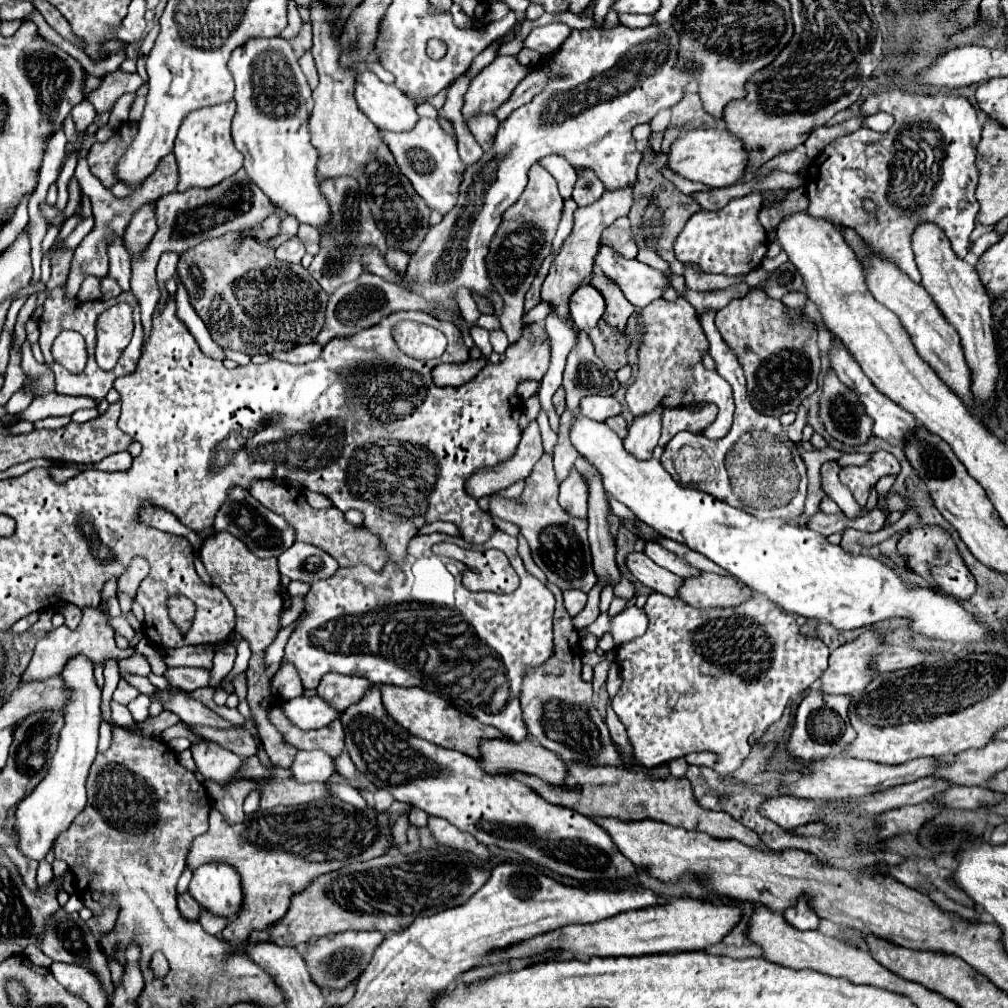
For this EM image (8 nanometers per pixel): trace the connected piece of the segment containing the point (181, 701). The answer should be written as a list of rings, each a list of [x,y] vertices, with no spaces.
[[[157,690],[157,694],[153,698],[161,698],[165,702],[165,710],[175,712],[189,726],[211,726],[211,728],[219,728],[219,730],[229,730],[235,726],[233,722],[221,718],[211,708],[189,698],[187,692],[183,692],[183,690],[179,690],[173,696],[169,694],[169,690]]]

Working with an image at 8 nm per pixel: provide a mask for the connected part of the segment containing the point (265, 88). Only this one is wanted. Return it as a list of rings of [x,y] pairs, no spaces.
[[[281,36],[251,38],[231,54],[229,72],[235,80],[233,100],[237,102],[237,112],[231,124],[231,136],[237,150],[245,156],[243,162],[245,172],[269,196],[269,200],[275,200],[275,204],[285,210],[285,214],[293,214],[299,222],[311,224],[317,230],[321,230],[329,220],[329,206],[321,196],[319,182],[315,176],[317,150],[311,146],[311,134],[307,126],[309,112],[313,110],[313,100],[311,100],[309,82],[303,76],[293,46],[289,44],[289,40]]]

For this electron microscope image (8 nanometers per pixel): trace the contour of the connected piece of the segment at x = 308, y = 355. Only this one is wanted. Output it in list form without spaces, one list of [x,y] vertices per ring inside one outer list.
[[[313,342],[313,344],[305,344],[301,348],[293,348],[289,352],[277,352],[277,354],[273,354],[273,358],[287,360],[291,364],[307,364],[307,362],[317,360],[317,356],[321,356],[321,350],[323,350],[323,346]]]

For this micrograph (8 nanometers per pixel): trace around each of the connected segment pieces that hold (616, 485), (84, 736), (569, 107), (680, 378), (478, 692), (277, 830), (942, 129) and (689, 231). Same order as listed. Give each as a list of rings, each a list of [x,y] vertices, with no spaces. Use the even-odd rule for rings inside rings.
[[[575,412],[575,422],[571,426],[571,442],[577,448],[581,456],[585,456],[603,476],[603,486],[605,490],[629,506],[639,520],[645,524],[653,526],[661,536],[673,538],[685,546],[689,546],[695,552],[701,552],[715,564],[723,566],[729,574],[739,578],[745,586],[751,590],[767,596],[781,608],[785,608],[791,614],[799,614],[805,618],[817,618],[831,622],[839,630],[851,630],[851,628],[861,628],[869,626],[875,622],[889,620],[893,616],[909,618],[909,624],[915,632],[931,636],[931,638],[943,638],[951,642],[981,642],[981,640],[991,640],[991,632],[981,626],[979,622],[973,622],[971,616],[949,596],[943,596],[939,592],[933,592],[929,588],[919,588],[913,586],[911,590],[901,582],[899,574],[885,566],[881,560],[871,558],[871,556],[861,556],[861,554],[849,554],[841,546],[831,546],[825,536],[809,530],[809,528],[799,528],[797,522],[787,522],[787,520],[757,520],[751,514],[729,506],[723,500],[717,500],[701,490],[687,488],[677,484],[671,474],[661,466],[659,460],[637,460],[631,454],[625,452],[621,438],[607,428],[603,422],[589,420]]]
[[[75,656],[69,660],[63,672],[63,680],[67,688],[73,690],[71,702],[65,706],[65,726],[59,736],[57,752],[51,760],[51,768],[47,776],[39,782],[39,786],[19,804],[15,812],[15,842],[21,854],[27,860],[43,860],[49,852],[53,840],[69,828],[73,818],[85,808],[85,778],[89,766],[97,754],[99,742],[99,722],[101,722],[101,690],[93,678],[93,664],[85,660],[85,656]]]
[[[655,24],[639,30],[631,30],[625,26],[617,26],[611,30],[573,30],[561,50],[541,62],[553,74],[563,74],[565,78],[549,82],[541,94],[537,94],[529,104],[517,108],[507,120],[501,122],[495,146],[485,152],[477,164],[465,170],[457,204],[439,224],[431,226],[419,250],[411,256],[399,286],[423,296],[433,306],[435,318],[453,324],[463,322],[461,310],[455,302],[455,292],[459,288],[467,288],[483,298],[489,298],[489,294],[493,292],[493,284],[485,266],[489,242],[501,222],[503,212],[519,200],[527,184],[527,170],[545,154],[559,154],[567,158],[573,168],[593,168],[597,176],[601,176],[607,190],[633,184],[637,180],[637,166],[641,162],[641,152],[637,150],[637,144],[631,136],[633,126],[649,122],[663,108],[675,106],[683,96],[683,88],[693,80],[689,70],[675,68],[677,48],[677,32],[673,32],[671,26],[665,28]]]
[[[661,298],[641,310],[639,324],[643,324],[643,332],[645,332],[643,344],[639,346],[639,374],[637,374],[637,380],[627,388],[627,394],[625,394],[631,414],[641,416],[645,412],[651,412],[655,406],[679,408],[687,407],[687,404],[691,404],[691,402],[713,402],[719,408],[719,414],[715,418],[717,424],[727,428],[727,432],[729,432],[731,422],[733,422],[733,394],[731,394],[729,382],[725,378],[721,378],[717,372],[707,370],[701,362],[701,356],[707,350],[709,342],[705,338],[705,332],[701,328],[701,322],[699,322],[693,306],[685,298],[679,298],[677,302],[667,302]]]
[[[433,532],[433,534],[417,534],[417,536],[411,538],[409,556],[407,556],[407,560],[405,560],[403,564],[391,564],[391,562],[389,562],[389,564],[383,566],[381,572],[371,572],[365,564],[357,564],[357,566],[351,566],[351,568],[339,568],[339,570],[335,572],[335,576],[331,576],[329,580],[321,580],[321,582],[313,584],[311,590],[309,590],[309,596],[305,596],[305,608],[303,608],[303,612],[301,612],[301,616],[299,616],[299,622],[297,622],[295,630],[291,632],[289,642],[287,642],[287,646],[285,646],[283,662],[293,664],[293,666],[297,668],[299,678],[301,678],[301,682],[303,682],[303,688],[317,688],[317,684],[319,684],[319,680],[321,680],[323,674],[327,674],[327,672],[337,672],[337,674],[349,674],[349,676],[363,676],[363,678],[367,678],[367,680],[373,682],[373,684],[391,682],[391,684],[397,684],[397,686],[421,686],[421,688],[425,688],[425,690],[429,690],[429,692],[433,692],[433,694],[437,694],[437,696],[449,700],[451,704],[453,704],[453,694],[455,694],[455,706],[453,706],[453,708],[457,708],[459,712],[465,712],[465,714],[477,718],[477,720],[483,722],[483,724],[489,724],[489,726],[497,728],[505,738],[511,738],[513,742],[521,742],[521,740],[525,740],[527,734],[529,734],[529,732],[527,732],[527,726],[525,726],[525,720],[523,720],[521,700],[519,700],[519,696],[521,696],[521,684],[523,684],[523,678],[525,678],[525,674],[527,674],[529,670],[541,668],[541,666],[553,656],[553,608],[555,608],[555,596],[551,594],[551,590],[549,590],[545,584],[541,584],[537,578],[533,578],[533,576],[525,570],[523,560],[521,560],[521,556],[517,554],[517,538],[513,538],[513,536],[505,534],[505,532],[497,532],[497,534],[493,534],[493,538],[491,538],[487,544],[483,544],[483,548],[497,548],[497,550],[501,550],[501,552],[507,554],[507,558],[509,558],[513,570],[515,570],[517,576],[521,578],[521,584],[519,584],[519,588],[517,588],[515,592],[511,592],[511,594],[491,594],[491,592],[471,592],[471,590],[467,590],[467,588],[457,588],[453,606],[447,606],[447,604],[433,604],[433,602],[419,602],[419,600],[417,600],[417,604],[413,604],[413,592],[409,592],[409,568],[413,566],[413,560],[419,560],[421,556],[429,556],[429,548],[431,548],[433,544],[437,544],[437,542],[455,542],[455,544],[459,544],[461,548],[471,548],[471,546],[469,546],[463,538],[459,538],[459,536],[453,538],[453,536],[439,534],[439,532]]]
[[[337,798],[305,806],[277,806],[265,812],[257,810],[249,820],[235,826],[229,826],[213,808],[209,830],[191,842],[185,866],[197,870],[203,864],[221,862],[237,870],[243,890],[242,910],[225,926],[223,936],[233,944],[233,948],[241,948],[239,942],[247,940],[253,930],[277,922],[287,912],[291,894],[309,886],[313,878],[385,854],[385,850],[393,846],[387,828],[389,824],[383,812],[377,810],[375,820],[373,808],[355,810],[351,804]]]
[[[893,84],[869,96],[861,106],[863,116],[881,112],[881,110],[895,116],[897,124],[889,132],[879,134],[869,128],[861,128],[849,136],[841,136],[823,150],[823,154],[819,156],[821,162],[813,162],[813,168],[807,170],[805,190],[811,200],[807,212],[813,216],[827,218],[833,224],[845,224],[855,228],[869,248],[873,248],[875,252],[885,256],[889,262],[893,262],[913,282],[919,282],[921,276],[913,260],[909,236],[921,220],[939,224],[945,230],[959,258],[965,258],[965,254],[969,252],[969,236],[975,226],[975,218],[979,214],[979,202],[975,196],[977,184],[979,184],[977,144],[981,140],[983,126],[979,124],[977,110],[971,106],[967,98],[947,96],[947,94],[937,94],[937,96],[907,94],[907,92],[899,92]],[[863,198],[871,198],[877,202],[877,208],[879,208],[877,220],[873,220],[873,216],[865,214],[865,210],[861,208]]]
[[[751,192],[741,198],[733,198],[725,208],[709,212],[695,212],[681,234],[675,240],[675,256],[679,262],[697,262],[703,272],[713,274],[747,274],[755,270],[767,254],[767,234],[757,220],[757,212],[761,208],[763,196],[761,192]]]

